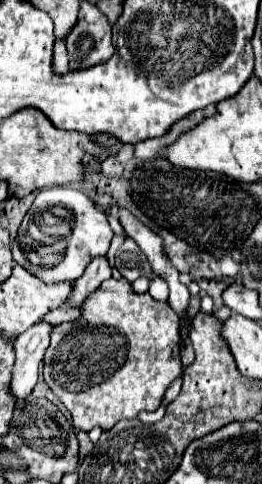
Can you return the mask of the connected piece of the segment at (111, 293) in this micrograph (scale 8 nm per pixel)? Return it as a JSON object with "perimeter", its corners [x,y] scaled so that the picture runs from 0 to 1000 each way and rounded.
{"perimeter":[[[405,576],[405,581],[382,589],[382,597],[366,597],[366,605],[351,605],[351,614],[336,614],[336,622],[321,622],[321,630],[313,630],[313,655],[305,655],[298,663],[214,671],[206,684],[198,684],[191,717],[176,721],[176,733],[168,733],[168,787],[183,791],[183,800],[198,804],[198,812],[244,833],[244,841],[267,849],[282,886],[344,890],[351,882],[382,882],[389,890],[420,890],[420,886],[427,886],[450,870],[466,870],[466,866],[519,866],[534,849],[595,849],[595,845],[611,841],[611,833],[618,833],[618,820],[626,820],[641,795],[695,775],[687,688],[679,688],[679,676],[687,676],[687,655],[664,647],[664,638],[656,638],[641,626],[588,622],[565,605],[550,605],[550,610],[504,605],[496,585],[489,585],[489,581],[466,581],[466,576],[458,576],[458,581],[443,581],[443,576]]]}

